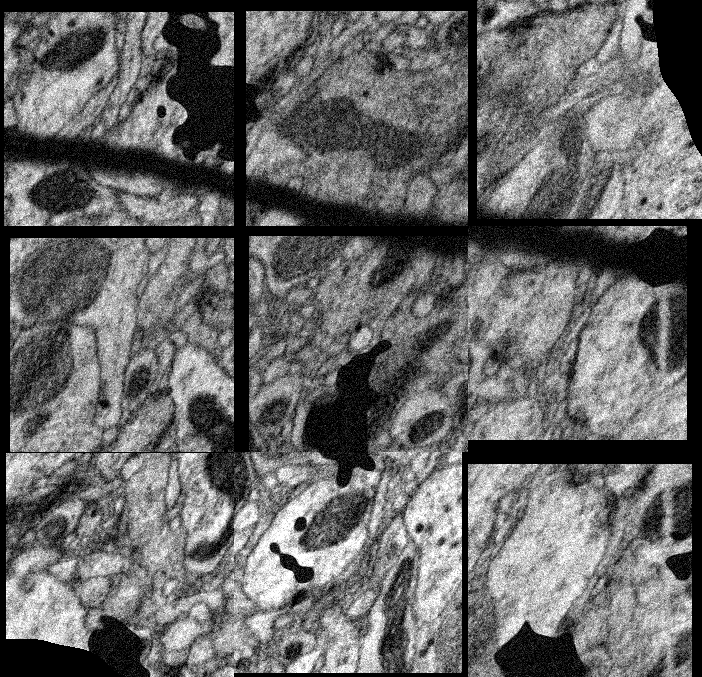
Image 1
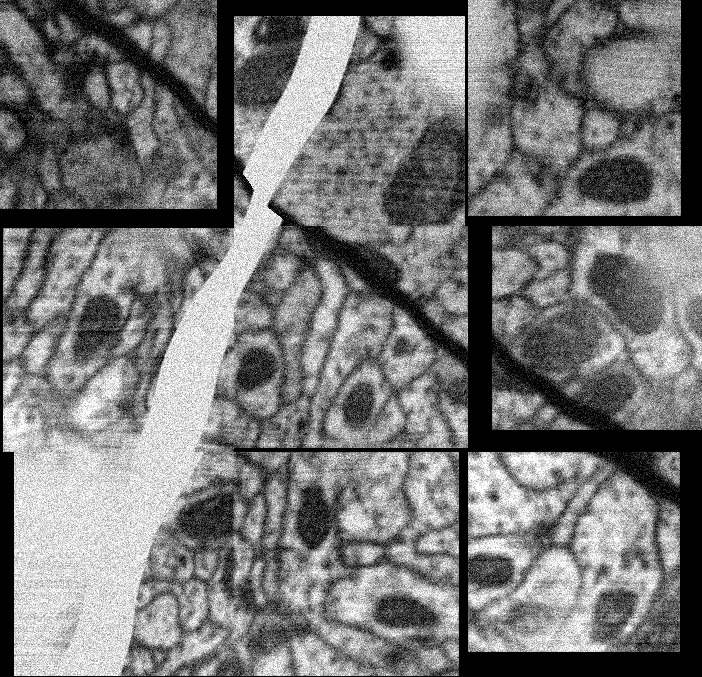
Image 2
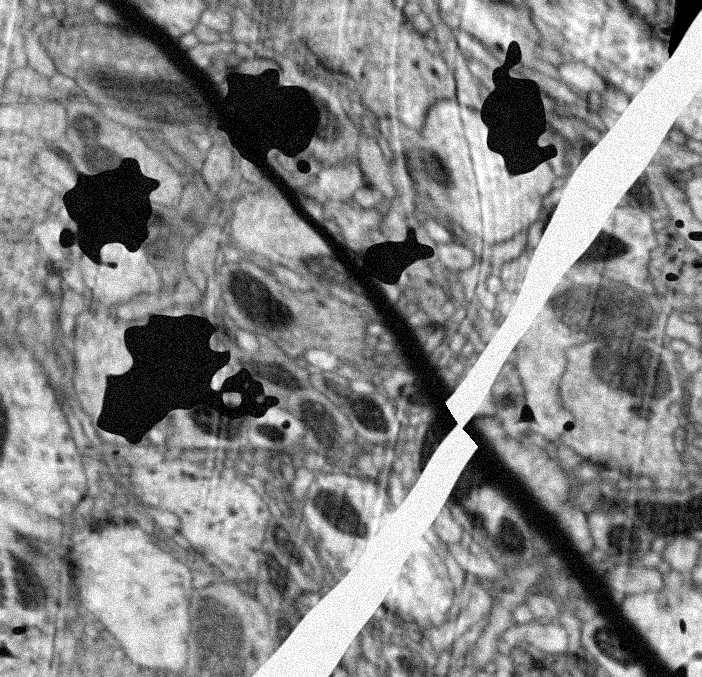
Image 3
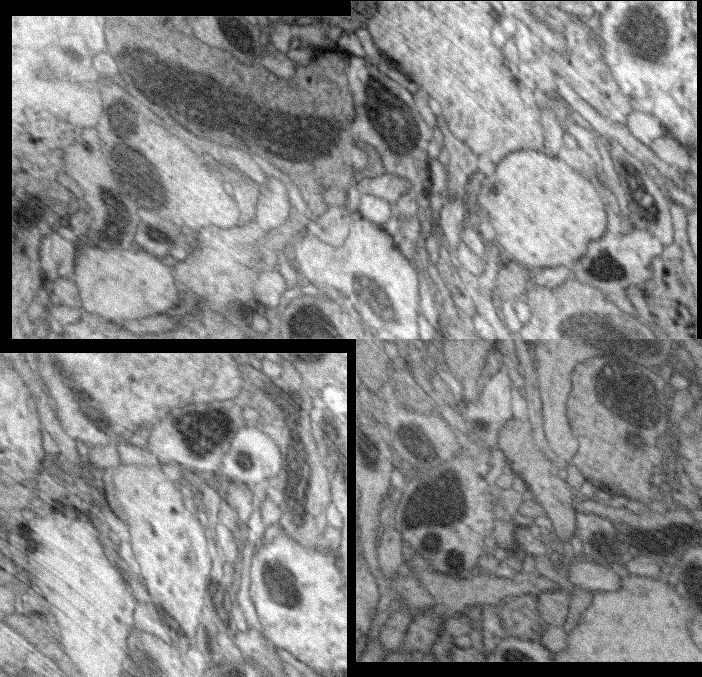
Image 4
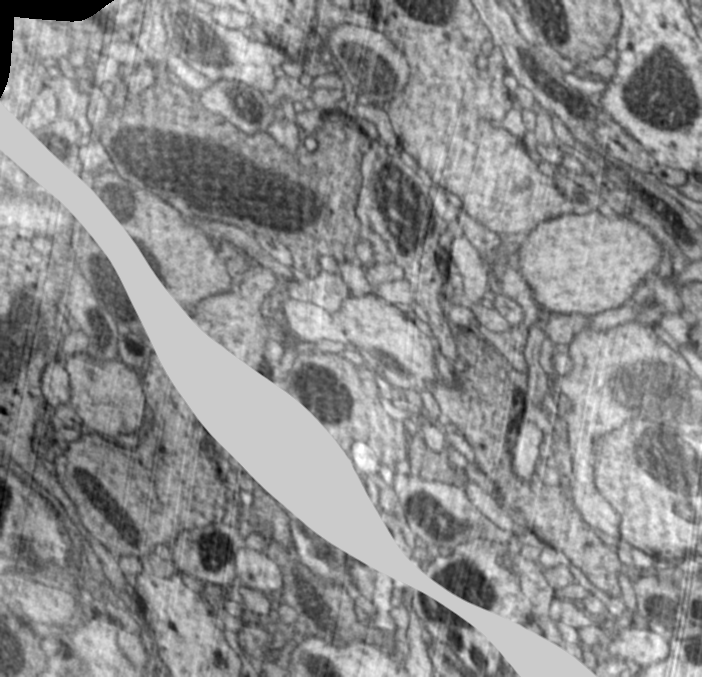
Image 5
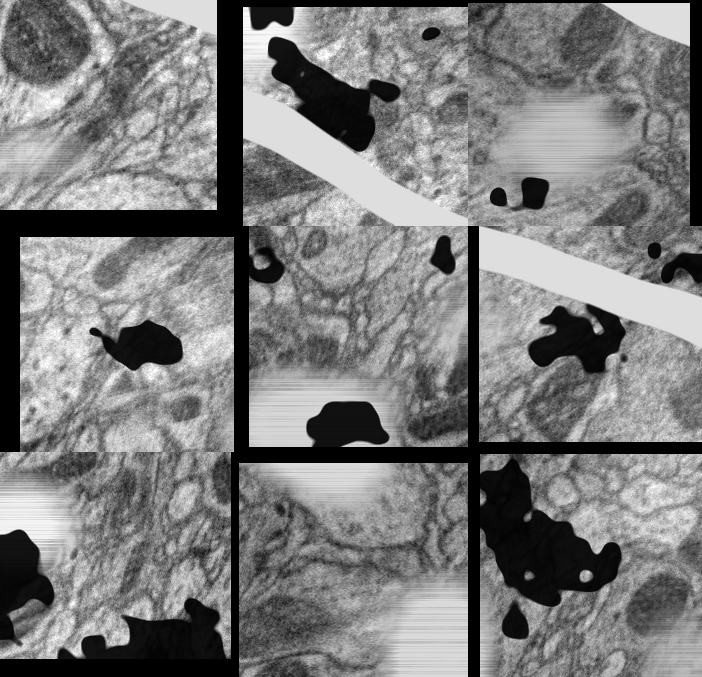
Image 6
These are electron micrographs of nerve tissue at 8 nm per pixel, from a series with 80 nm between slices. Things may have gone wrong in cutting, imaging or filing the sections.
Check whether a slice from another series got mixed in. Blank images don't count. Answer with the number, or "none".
2

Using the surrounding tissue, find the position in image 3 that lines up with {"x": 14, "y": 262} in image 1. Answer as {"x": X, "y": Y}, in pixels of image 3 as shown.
{"x": 650, "y": 295}

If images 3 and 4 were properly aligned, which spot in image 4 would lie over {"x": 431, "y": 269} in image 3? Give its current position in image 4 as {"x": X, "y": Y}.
{"x": 455, "y": 272}

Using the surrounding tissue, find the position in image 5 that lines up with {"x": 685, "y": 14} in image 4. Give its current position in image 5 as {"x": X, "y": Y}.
{"x": 699, "y": 72}

